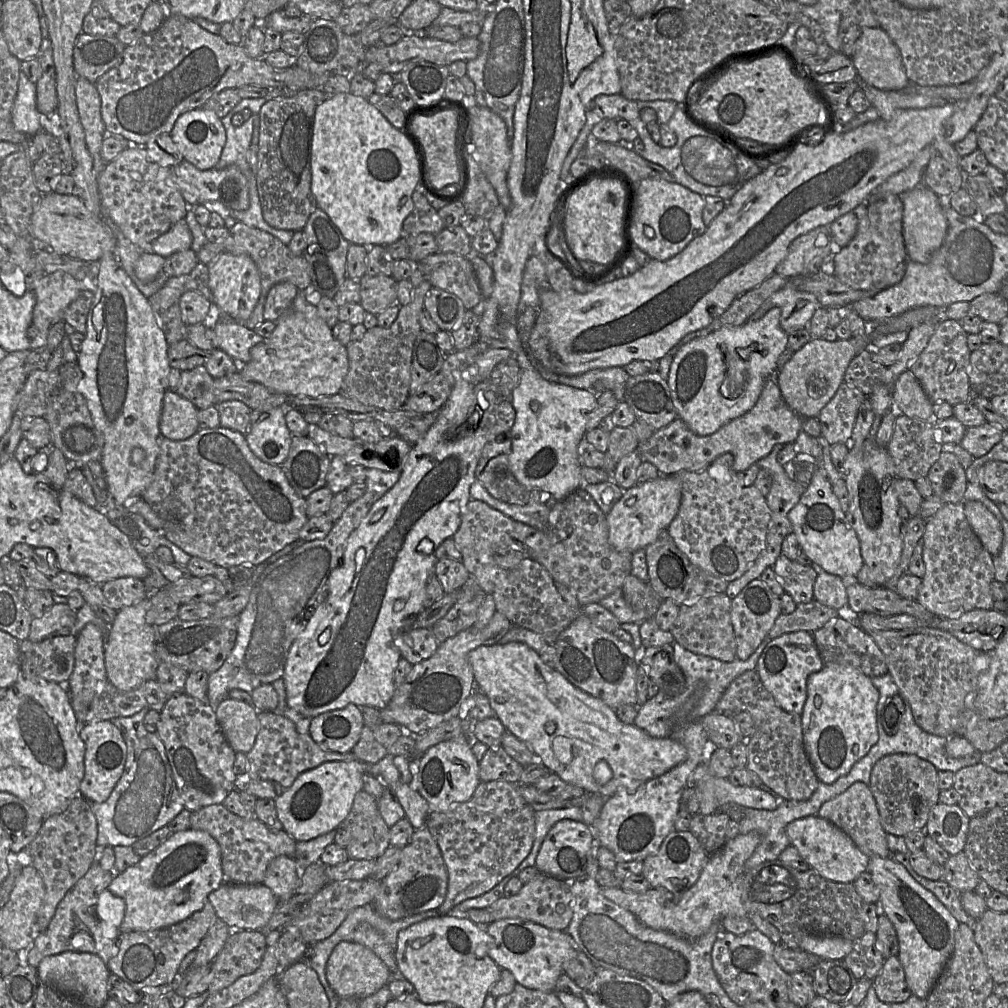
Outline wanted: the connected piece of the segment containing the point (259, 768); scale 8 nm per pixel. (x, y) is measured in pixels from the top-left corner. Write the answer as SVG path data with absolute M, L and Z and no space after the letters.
M273 711L258 712L260 730L253 748L246 754L248 759L248 774L251 780L272 780L281 784L285 789L292 786L295 779L303 772L316 768L330 761L350 761L354 754L332 753L325 751L309 734L302 734L295 724L285 716Z

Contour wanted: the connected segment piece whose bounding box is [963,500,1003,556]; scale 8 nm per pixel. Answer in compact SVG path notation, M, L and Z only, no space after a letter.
M963 501L966 518L984 548L995 556L1002 546L1003 532L994 514L979 501Z

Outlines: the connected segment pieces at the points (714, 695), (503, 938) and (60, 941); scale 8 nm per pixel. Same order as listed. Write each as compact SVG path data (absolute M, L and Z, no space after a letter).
M764 639L756 651L746 660L735 659L724 662L709 656L693 653L677 641L672 644L674 659L686 678L686 688L678 696L670 696L660 690L654 697L638 705L638 714L634 725L647 732L652 737L664 738L675 736L673 729L681 724L698 721L716 708L717 702L731 682L749 670L756 670L759 657L770 639Z
M500 919L484 928L495 942L489 951L490 957L501 969L510 971L518 984L534 990L555 992L557 982L564 974L564 963L579 950L566 931L549 929L525 919Z
M97 862L91 866L58 904L47 928L35 933L28 951L30 966L36 968L43 958L66 951L92 953L107 964L115 954L120 933L115 925L97 917L95 907L99 905L100 894L109 889L113 878L114 874L103 870Z

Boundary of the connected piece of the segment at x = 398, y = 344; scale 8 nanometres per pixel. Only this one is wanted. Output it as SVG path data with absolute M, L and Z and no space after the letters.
M424 280L413 290L412 301L400 307L399 314L393 324L384 328L379 325L367 330L360 340L352 340L347 346L349 370L341 387L345 396L355 399L362 404L378 407L387 411L394 411L404 407L410 396L411 363L414 342L422 330L420 315L424 310L424 298L433 286Z

